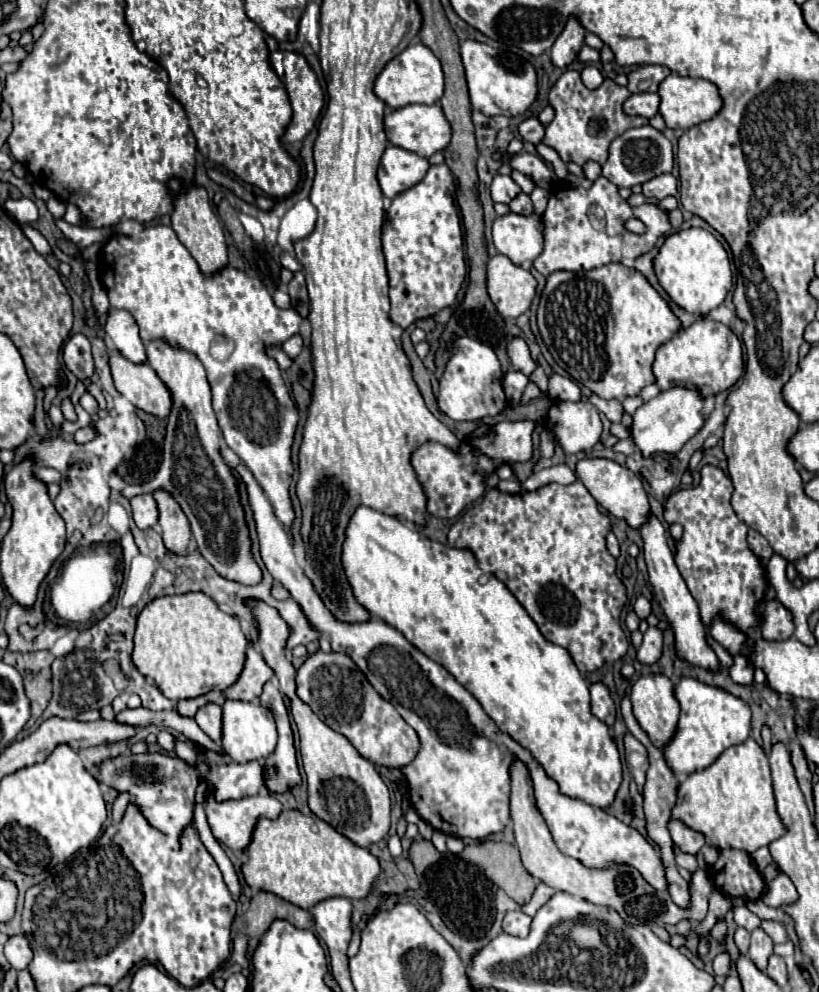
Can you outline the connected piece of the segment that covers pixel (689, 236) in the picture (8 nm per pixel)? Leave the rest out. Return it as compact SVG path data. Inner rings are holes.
M689 228L671 234L655 258L655 272L671 300L695 314L709 314L713 308L723 304L727 292L733 286L727 250L705 228Z

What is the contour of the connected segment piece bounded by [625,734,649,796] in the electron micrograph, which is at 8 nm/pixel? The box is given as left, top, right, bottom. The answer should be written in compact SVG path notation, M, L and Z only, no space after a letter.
M631 734L625 736L625 760L627 760L627 766L629 766L629 772L639 788L639 794L643 796L643 786L645 786L645 774L647 774L647 768L649 768L649 762L647 762L647 750L645 746L635 740Z

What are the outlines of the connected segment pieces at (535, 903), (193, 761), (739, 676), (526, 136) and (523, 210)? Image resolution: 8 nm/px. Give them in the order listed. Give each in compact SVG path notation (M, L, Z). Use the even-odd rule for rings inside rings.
M539 884L537 890L535 890L535 894L533 894L533 898L531 898L527 904L523 904L521 910L523 910L527 916L535 916L535 912L537 912L553 894L555 894L555 890L553 890L551 886Z
M176 740L175 754L177 757L185 760L186 764L191 767L197 765L197 755L191 748L181 740Z
M737 654L735 656L735 664L731 666L731 678L737 682L737 684L751 684L753 682L753 664L751 664L751 658L747 654Z
M527 118L519 124L519 134L523 136L523 140L527 140L531 144L539 144L543 140L545 130L537 118Z
M521 192L517 198L513 198L509 208L511 208L511 212L517 212L517 214L531 214L533 212L531 198L525 192Z

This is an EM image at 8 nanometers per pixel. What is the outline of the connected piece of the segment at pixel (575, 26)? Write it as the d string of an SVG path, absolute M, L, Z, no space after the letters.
M569 16L567 24L565 24L565 30L559 34L559 38L555 40L555 44L551 48L553 64L559 66L559 68L569 66L577 58L583 42L585 42L583 24L579 22L577 16Z

